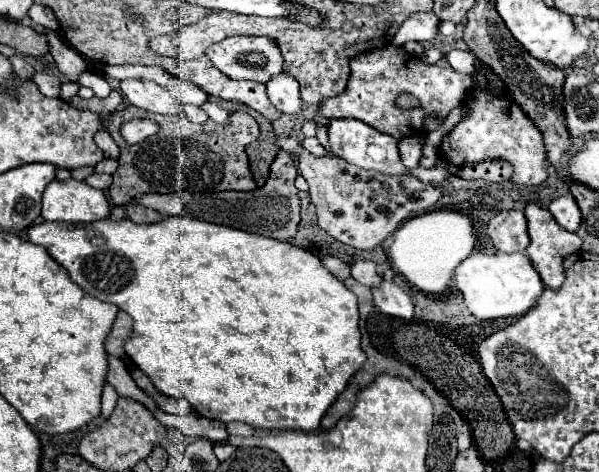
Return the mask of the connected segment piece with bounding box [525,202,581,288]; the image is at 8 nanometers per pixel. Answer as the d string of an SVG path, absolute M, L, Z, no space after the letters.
M527 202L525 218L527 218L527 228L529 228L529 238L531 238L531 244L527 246L527 254L529 254L535 270L539 272L543 284L549 286L549 288L559 288L565 280L563 258L581 248L581 238L577 234L571 234L571 232L563 230L555 222L555 218L551 218L551 214L545 208L541 208L537 202Z

